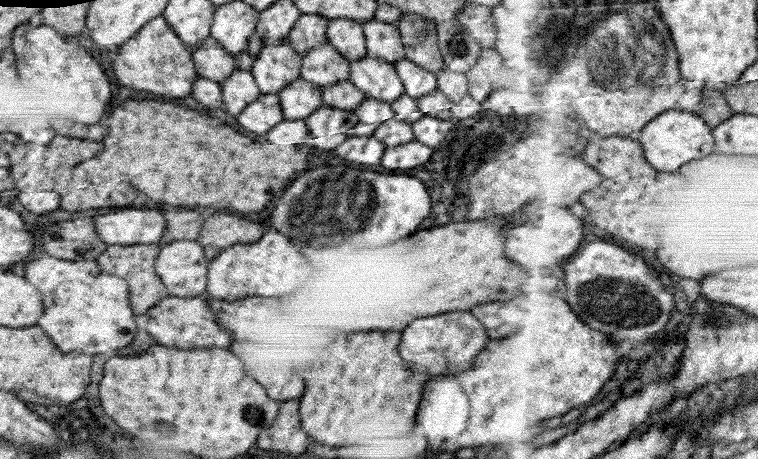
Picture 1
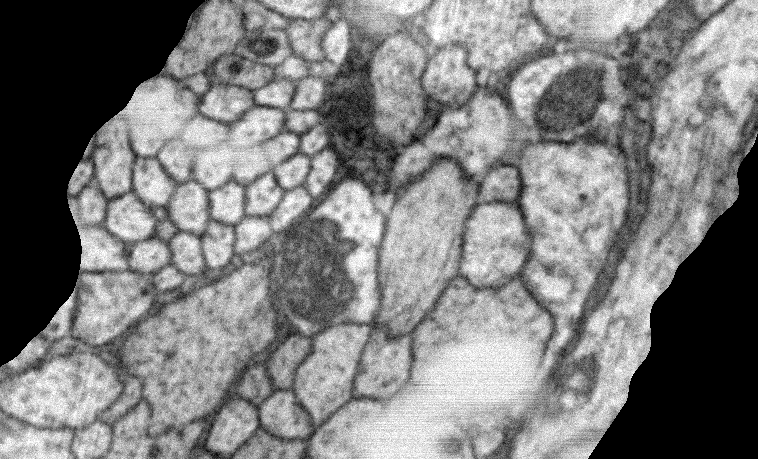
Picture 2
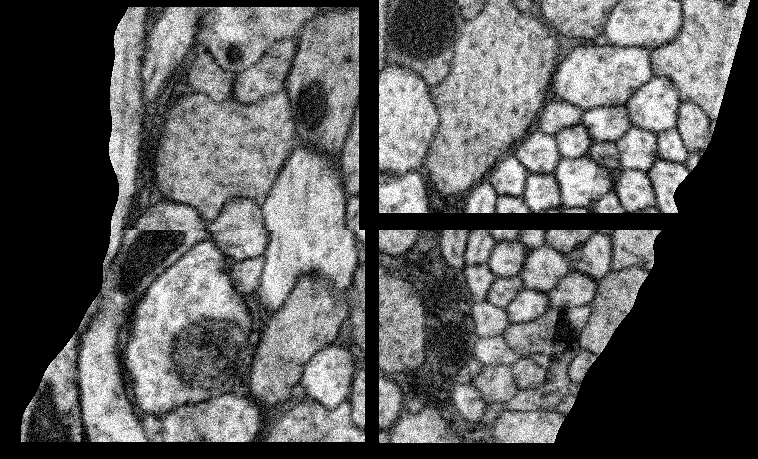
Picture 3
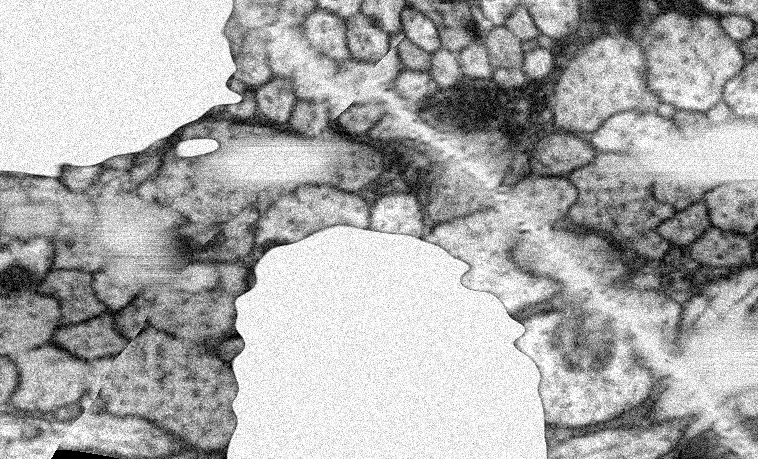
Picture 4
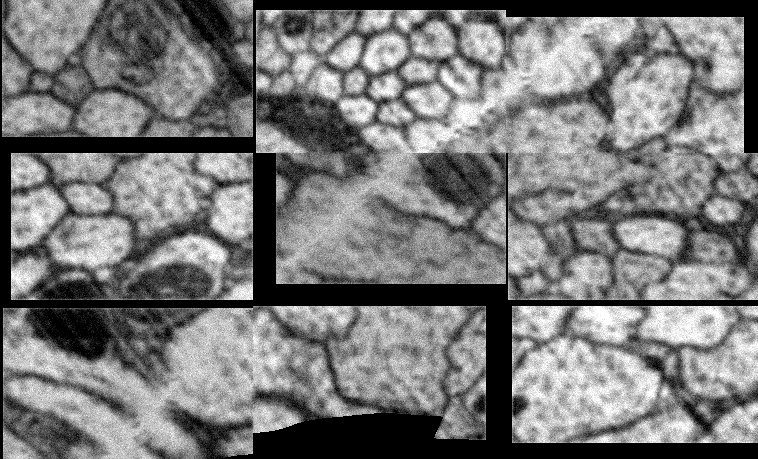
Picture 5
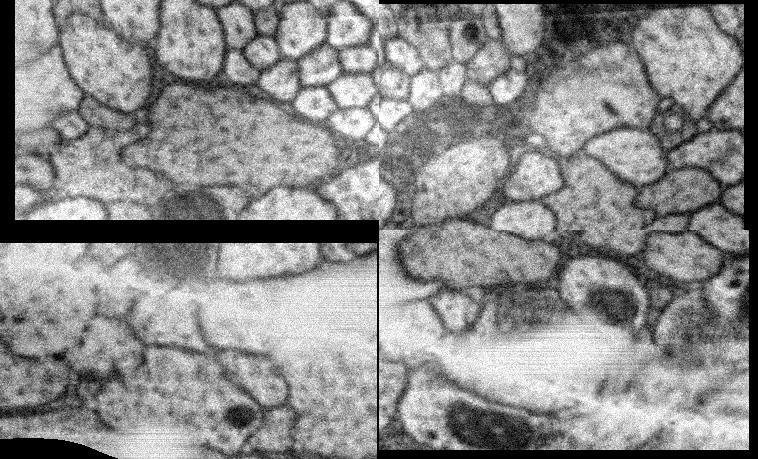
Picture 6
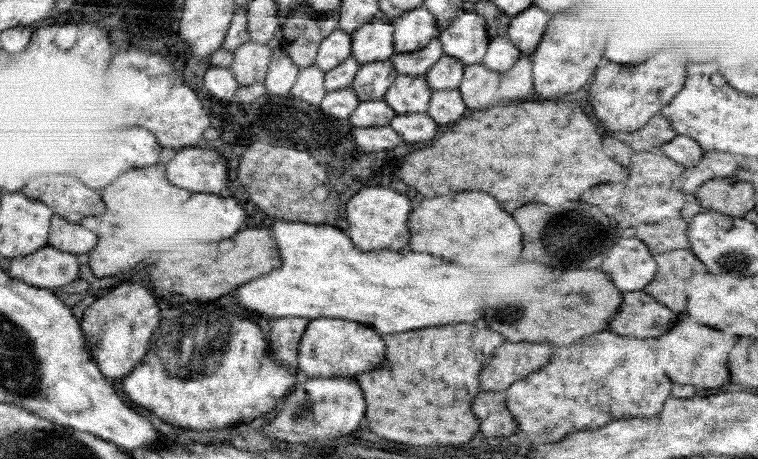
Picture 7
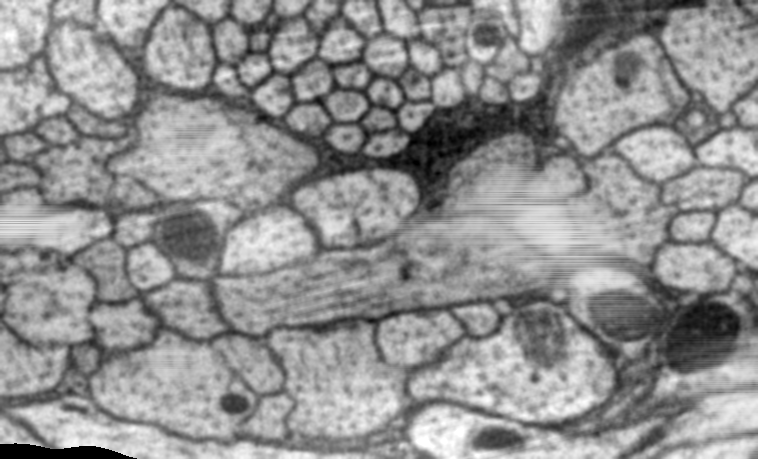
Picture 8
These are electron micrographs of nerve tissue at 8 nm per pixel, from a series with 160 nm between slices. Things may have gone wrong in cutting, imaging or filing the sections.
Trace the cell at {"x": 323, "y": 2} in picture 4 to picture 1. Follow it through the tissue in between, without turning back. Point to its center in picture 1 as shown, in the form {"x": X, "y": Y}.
{"x": 346, "y": 35}

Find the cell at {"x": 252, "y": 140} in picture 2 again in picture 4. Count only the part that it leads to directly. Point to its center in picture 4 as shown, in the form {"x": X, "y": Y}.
{"x": 368, "y": 42}

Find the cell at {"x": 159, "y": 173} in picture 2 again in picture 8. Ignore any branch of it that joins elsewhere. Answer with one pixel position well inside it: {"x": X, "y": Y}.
{"x": 292, "y": 0}

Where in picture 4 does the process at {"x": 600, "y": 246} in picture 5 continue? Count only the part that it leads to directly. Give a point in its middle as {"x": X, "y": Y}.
{"x": 78, "y": 252}

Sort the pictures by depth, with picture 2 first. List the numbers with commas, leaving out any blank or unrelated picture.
2, 1, 5, 8, 6, 3, 7, 4

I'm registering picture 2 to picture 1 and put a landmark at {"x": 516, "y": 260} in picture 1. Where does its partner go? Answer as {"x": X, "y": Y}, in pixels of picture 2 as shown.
{"x": 465, "y": 142}

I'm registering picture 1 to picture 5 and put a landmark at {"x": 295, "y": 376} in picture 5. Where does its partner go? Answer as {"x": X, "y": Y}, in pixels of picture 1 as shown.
{"x": 454, "y": 408}

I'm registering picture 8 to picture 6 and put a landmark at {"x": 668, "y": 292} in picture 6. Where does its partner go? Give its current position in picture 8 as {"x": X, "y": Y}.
{"x": 686, "y": 304}

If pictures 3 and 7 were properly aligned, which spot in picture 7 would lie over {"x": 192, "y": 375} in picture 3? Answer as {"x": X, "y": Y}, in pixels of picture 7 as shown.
{"x": 175, "y": 352}

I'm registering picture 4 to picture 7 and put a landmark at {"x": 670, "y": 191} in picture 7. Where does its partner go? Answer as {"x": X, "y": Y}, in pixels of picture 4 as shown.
{"x": 85, "y": 207}

